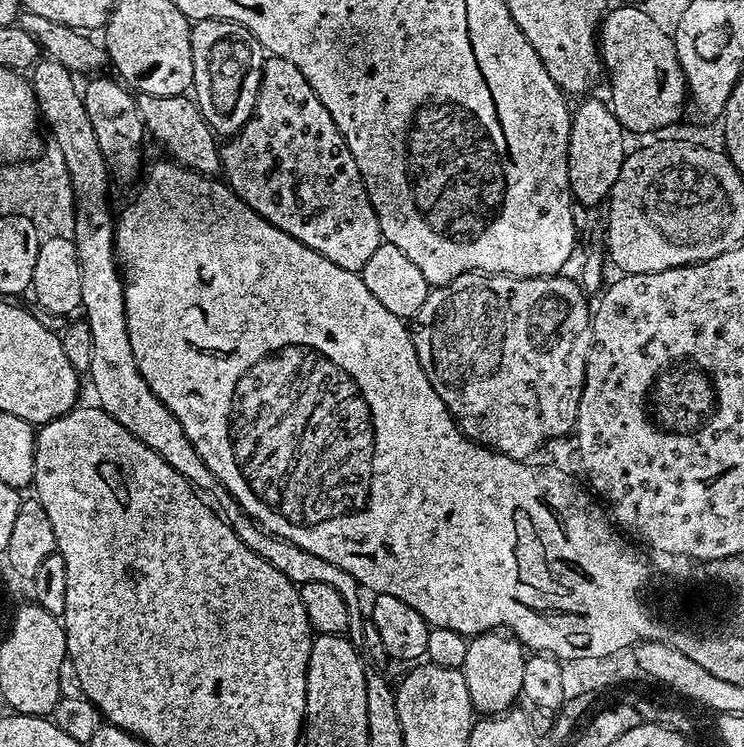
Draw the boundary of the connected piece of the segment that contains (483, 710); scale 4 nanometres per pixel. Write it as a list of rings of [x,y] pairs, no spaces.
[[[503,631],[483,632],[469,639],[463,674],[470,690],[470,702],[480,714],[499,714],[509,711],[522,696],[522,674],[526,649],[515,636]]]

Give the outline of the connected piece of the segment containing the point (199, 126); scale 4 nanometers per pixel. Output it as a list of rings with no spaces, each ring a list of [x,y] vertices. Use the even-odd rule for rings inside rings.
[[[145,92],[139,93],[135,99],[136,108],[140,112],[147,135],[151,139],[153,136],[169,152],[165,153],[175,163],[181,164],[191,172],[199,172],[201,176],[215,177],[221,171],[217,137],[204,121],[195,99],[187,95],[155,96]]]

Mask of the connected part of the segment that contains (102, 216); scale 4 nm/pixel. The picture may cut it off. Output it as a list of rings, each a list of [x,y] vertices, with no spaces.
[[[41,58],[30,69],[32,92],[36,96],[36,106],[40,110],[43,123],[52,131],[55,147],[59,148],[65,158],[65,170],[71,176],[73,194],[75,196],[74,236],[72,240],[78,254],[78,274],[80,275],[80,308],[84,312],[83,323],[86,325],[94,354],[90,358],[90,370],[95,389],[98,390],[98,402],[103,412],[110,414],[114,422],[126,426],[134,438],[138,438],[150,450],[154,450],[178,474],[187,478],[193,488],[199,490],[215,507],[228,525],[238,534],[238,538],[262,558],[262,562],[270,562],[278,574],[299,586],[306,582],[326,582],[326,586],[334,586],[338,594],[346,602],[349,614],[356,614],[360,608],[362,589],[357,580],[346,570],[334,566],[334,562],[326,562],[326,558],[318,558],[318,554],[310,554],[310,550],[302,550],[302,546],[294,546],[294,542],[284,540],[268,532],[257,520],[250,518],[242,506],[218,482],[214,470],[202,462],[198,450],[186,438],[186,430],[178,418],[166,407],[146,386],[146,378],[138,370],[138,362],[134,362],[134,350],[130,350],[130,334],[126,330],[126,302],[124,301],[124,282],[120,274],[120,266],[116,262],[116,222],[114,208],[108,205],[108,180],[110,173],[102,158],[102,150],[98,150],[98,138],[94,138],[94,126],[90,126],[90,118],[86,114],[86,106],[81,89],[76,88],[73,73],[66,70],[57,60]]]

